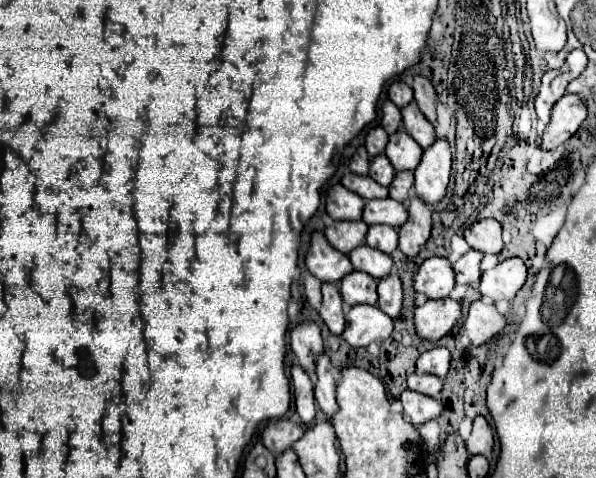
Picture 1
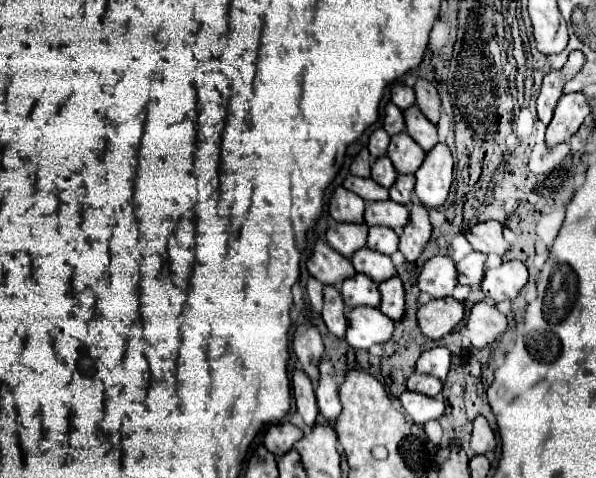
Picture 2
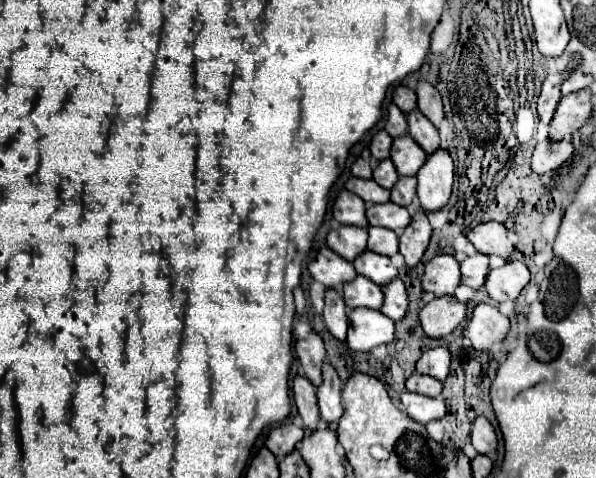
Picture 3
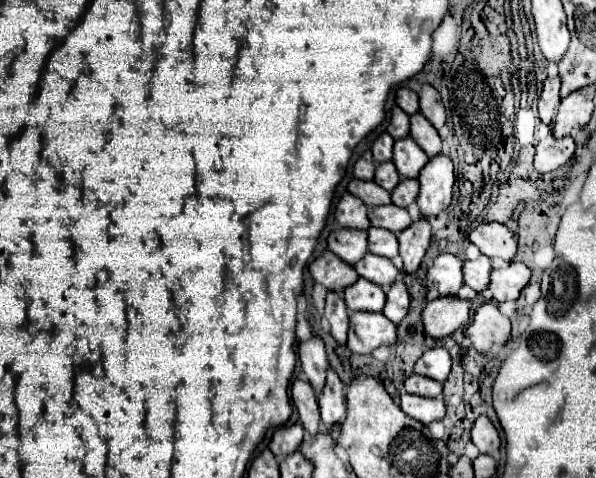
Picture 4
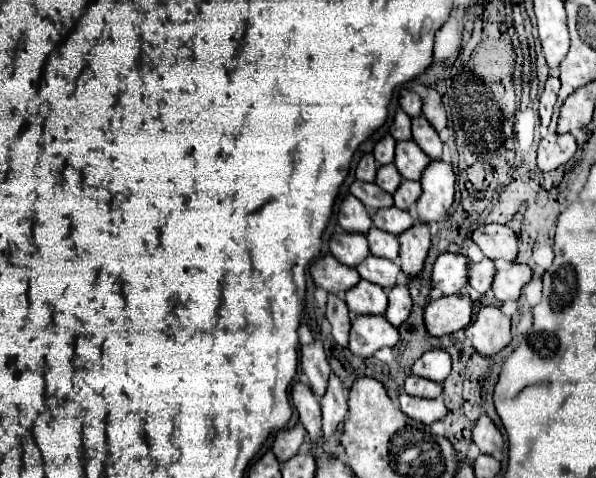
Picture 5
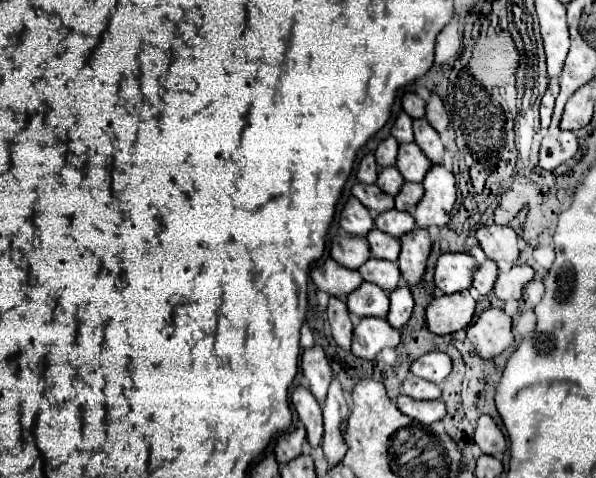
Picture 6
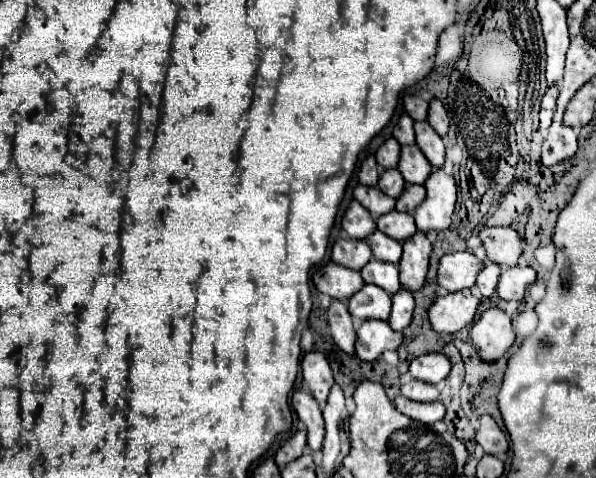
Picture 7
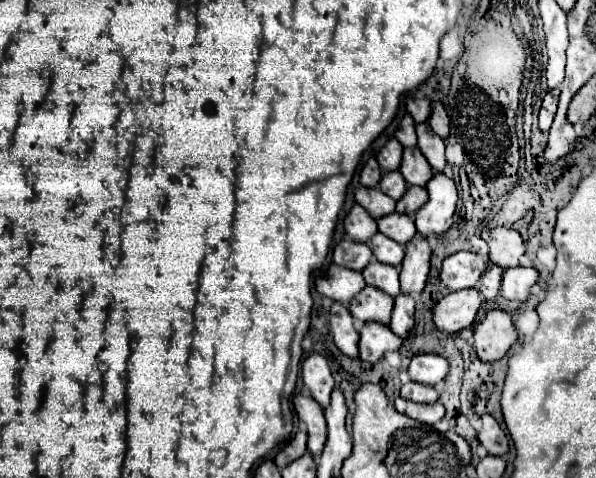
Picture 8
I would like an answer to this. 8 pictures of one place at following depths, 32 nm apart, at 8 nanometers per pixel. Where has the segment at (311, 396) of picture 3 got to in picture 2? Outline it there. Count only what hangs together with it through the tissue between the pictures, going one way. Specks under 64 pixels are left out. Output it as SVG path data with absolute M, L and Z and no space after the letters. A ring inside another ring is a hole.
M298 368L294 370L292 388L294 388L294 400L296 400L298 414L302 416L302 420L308 426L314 426L316 416L318 416L318 406L316 406L316 398L314 398L314 386L312 386L310 378L306 376L306 372L302 372Z

